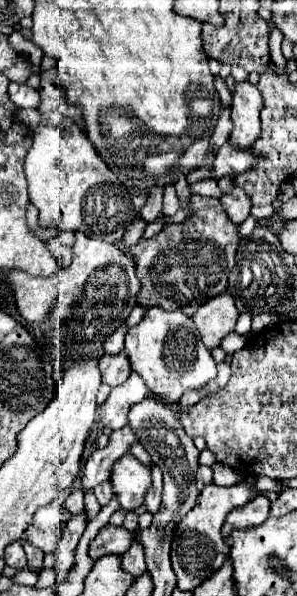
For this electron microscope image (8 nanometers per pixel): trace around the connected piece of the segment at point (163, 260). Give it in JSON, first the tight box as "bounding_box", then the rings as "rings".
{"bounding_box":[130,195,240,317],"rings":[[[192,195],[192,205],[194,205],[194,215],[188,217],[180,225],[168,225],[162,229],[156,237],[152,239],[140,239],[130,251],[136,257],[136,275],[140,279],[140,293],[136,297],[136,303],[142,309],[148,307],[160,307],[166,311],[184,311],[188,317],[210,297],[224,293],[228,287],[228,273],[234,267],[234,255],[236,247],[240,243],[240,227],[224,215],[224,207],[220,207],[220,201],[214,197],[202,197],[202,195]]]}

